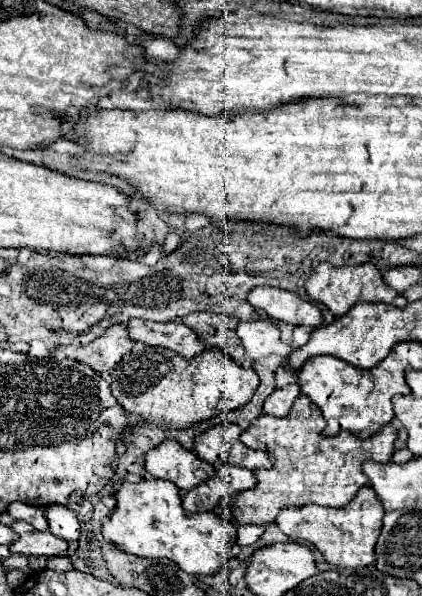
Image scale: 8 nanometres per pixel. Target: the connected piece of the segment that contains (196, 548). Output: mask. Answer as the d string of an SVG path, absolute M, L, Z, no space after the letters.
M144 478L132 484L124 480L120 490L116 490L114 498L116 498L116 508L102 524L102 536L106 542L116 544L122 552L146 558L168 558L190 574L214 574L230 558L230 548L236 544L236 526L214 512L192 514L184 510L180 504L180 490L172 482Z

